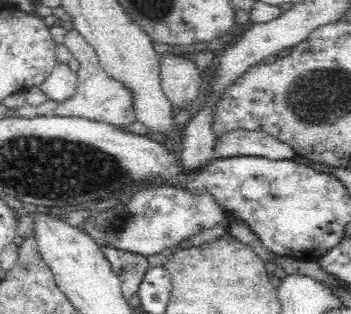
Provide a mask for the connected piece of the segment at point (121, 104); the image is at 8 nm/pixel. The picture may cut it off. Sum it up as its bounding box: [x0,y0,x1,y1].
[48,29,133,127]

